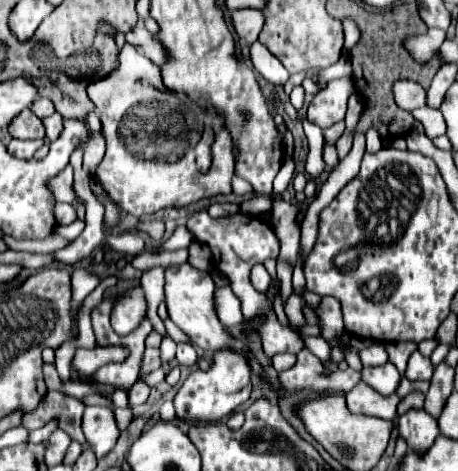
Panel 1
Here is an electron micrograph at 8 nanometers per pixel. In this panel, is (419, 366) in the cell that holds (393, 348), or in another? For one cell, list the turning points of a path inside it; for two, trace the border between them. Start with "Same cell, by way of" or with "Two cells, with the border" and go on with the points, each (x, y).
Two cells, with the border (405, 376), (405, 374), (407, 373), (407, 366), (410, 357), (417, 350)

